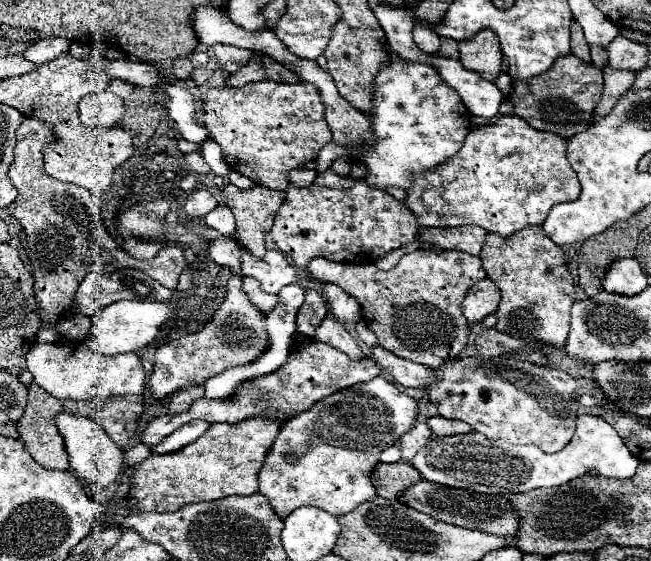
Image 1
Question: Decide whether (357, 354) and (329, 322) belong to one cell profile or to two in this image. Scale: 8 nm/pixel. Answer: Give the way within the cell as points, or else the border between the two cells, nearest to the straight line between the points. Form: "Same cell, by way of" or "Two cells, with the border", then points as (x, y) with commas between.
Same cell, by way of (344, 345)

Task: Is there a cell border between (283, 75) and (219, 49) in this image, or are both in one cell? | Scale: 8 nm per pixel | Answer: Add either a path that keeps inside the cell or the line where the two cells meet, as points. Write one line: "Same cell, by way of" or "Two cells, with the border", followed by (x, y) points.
Two cells, with the border (228, 75), (234, 74), (235, 72), (238, 72), (241, 68), (244, 68), (245, 64), (248, 64), (251, 61), (251, 58), (253, 58), (254, 53)

